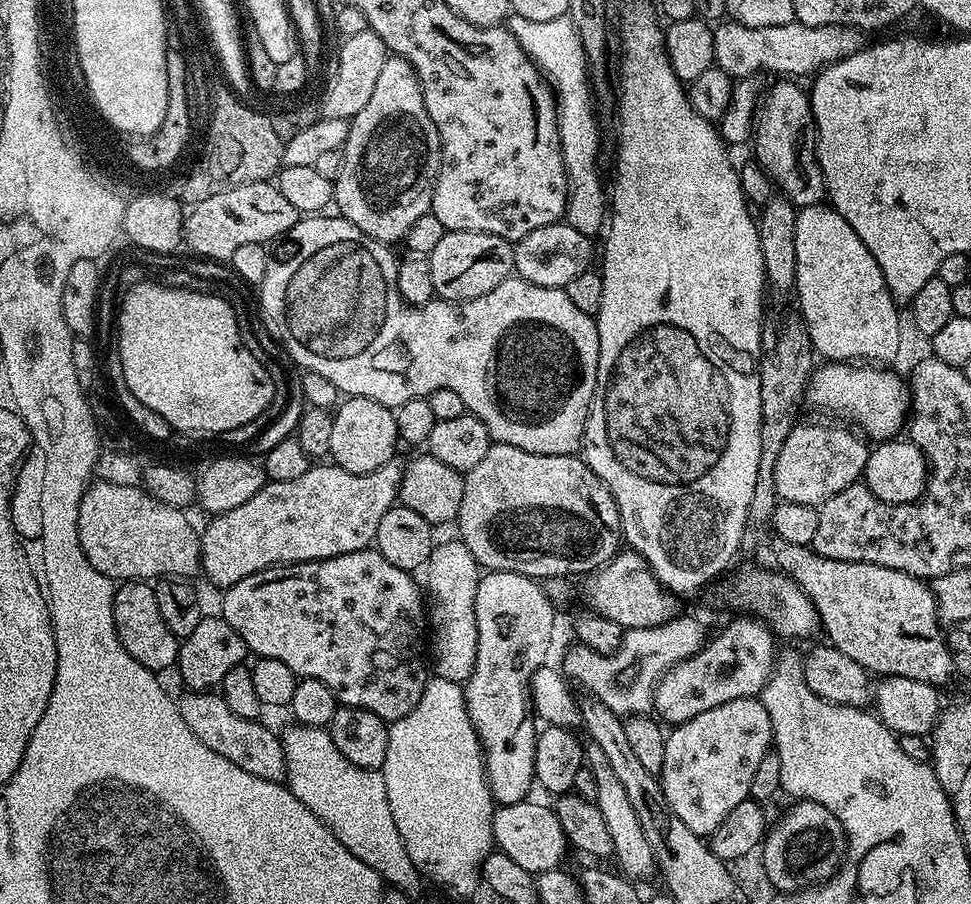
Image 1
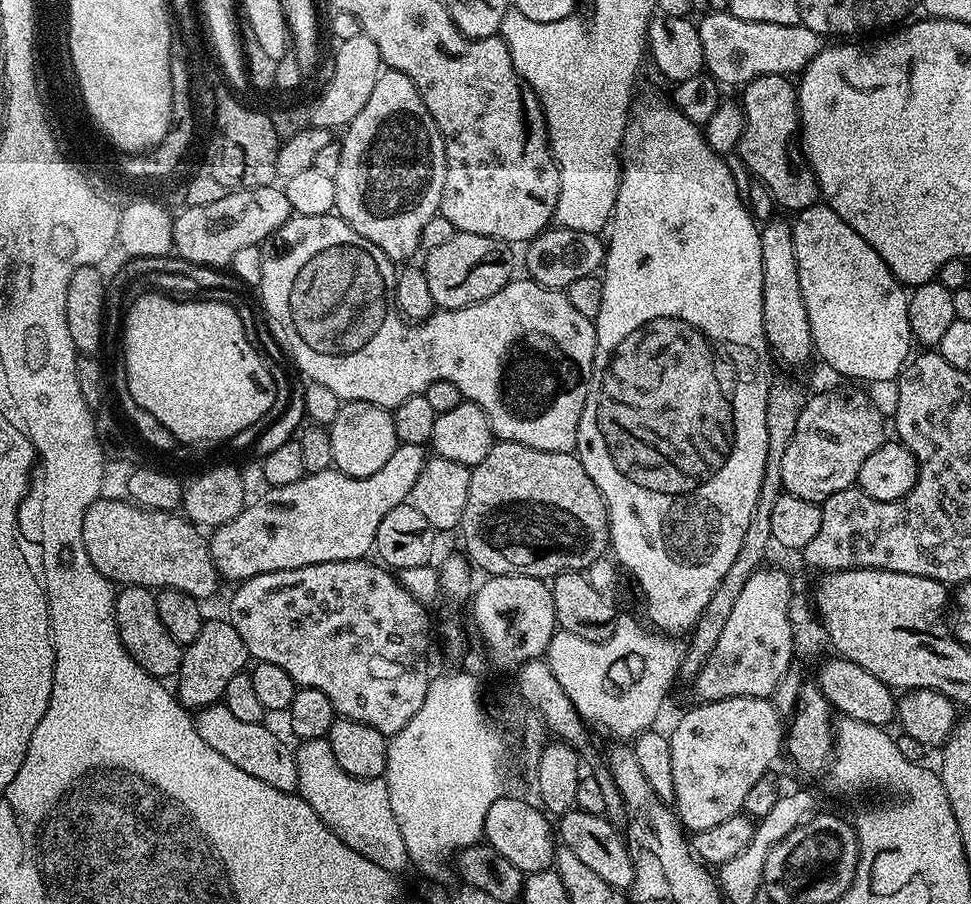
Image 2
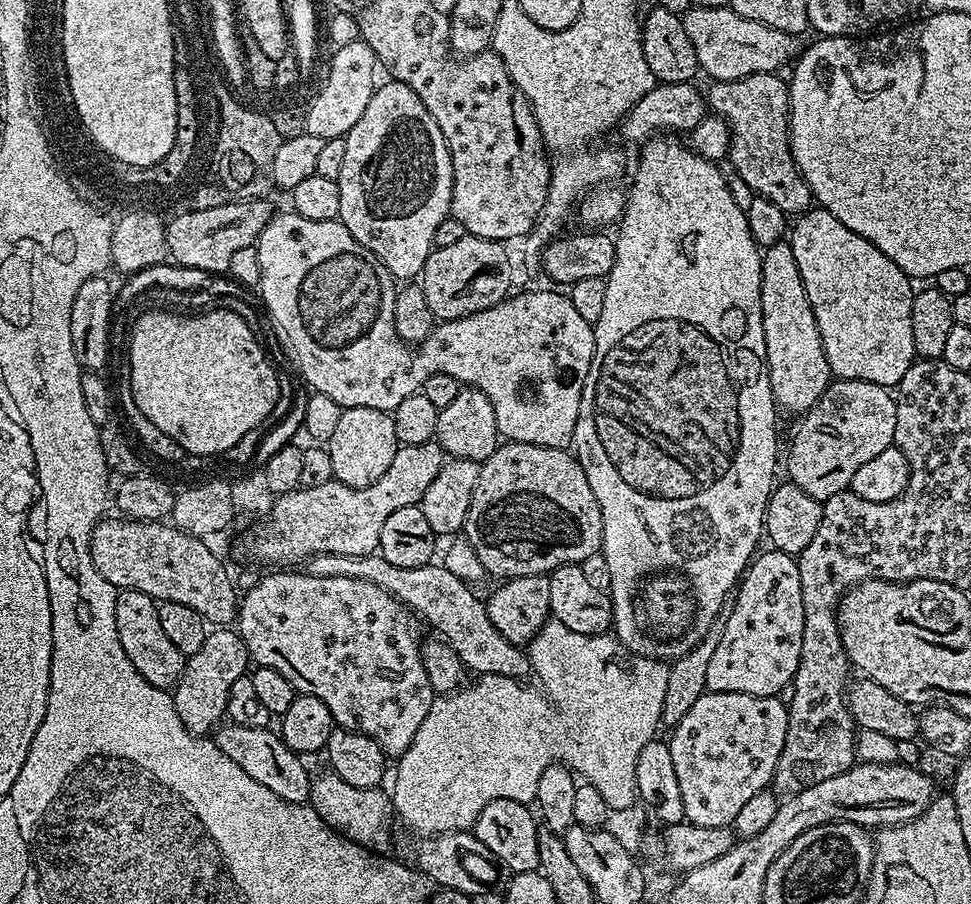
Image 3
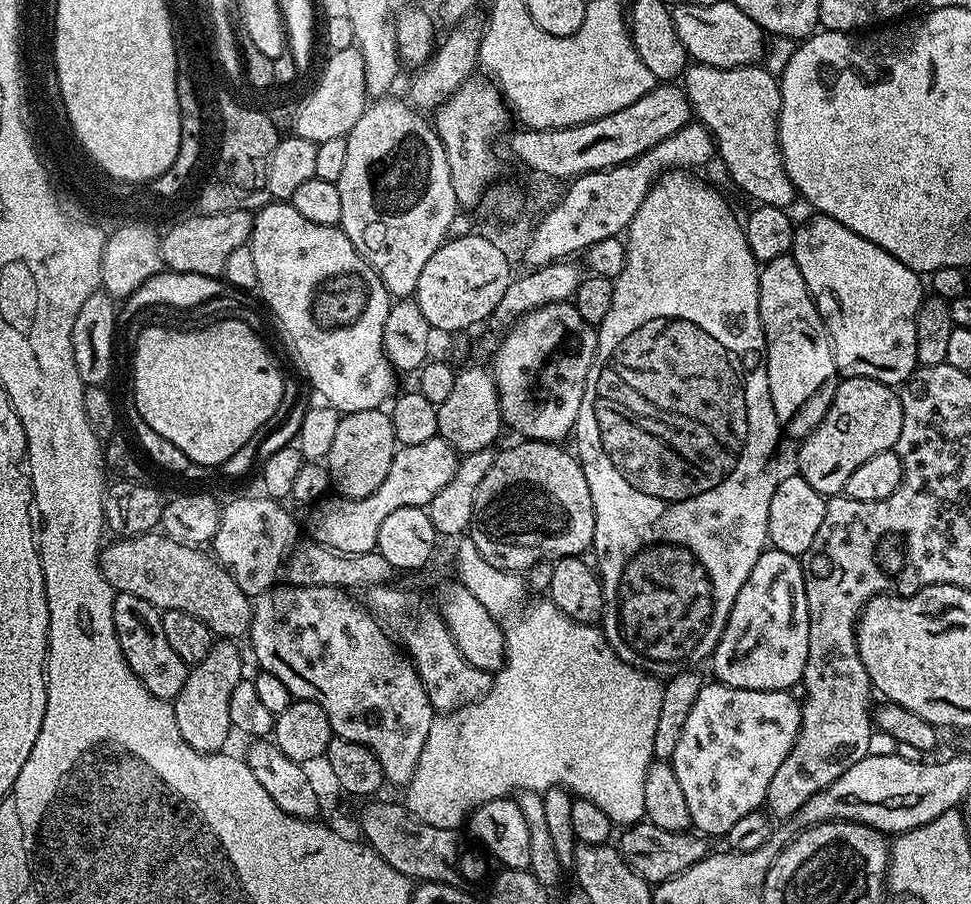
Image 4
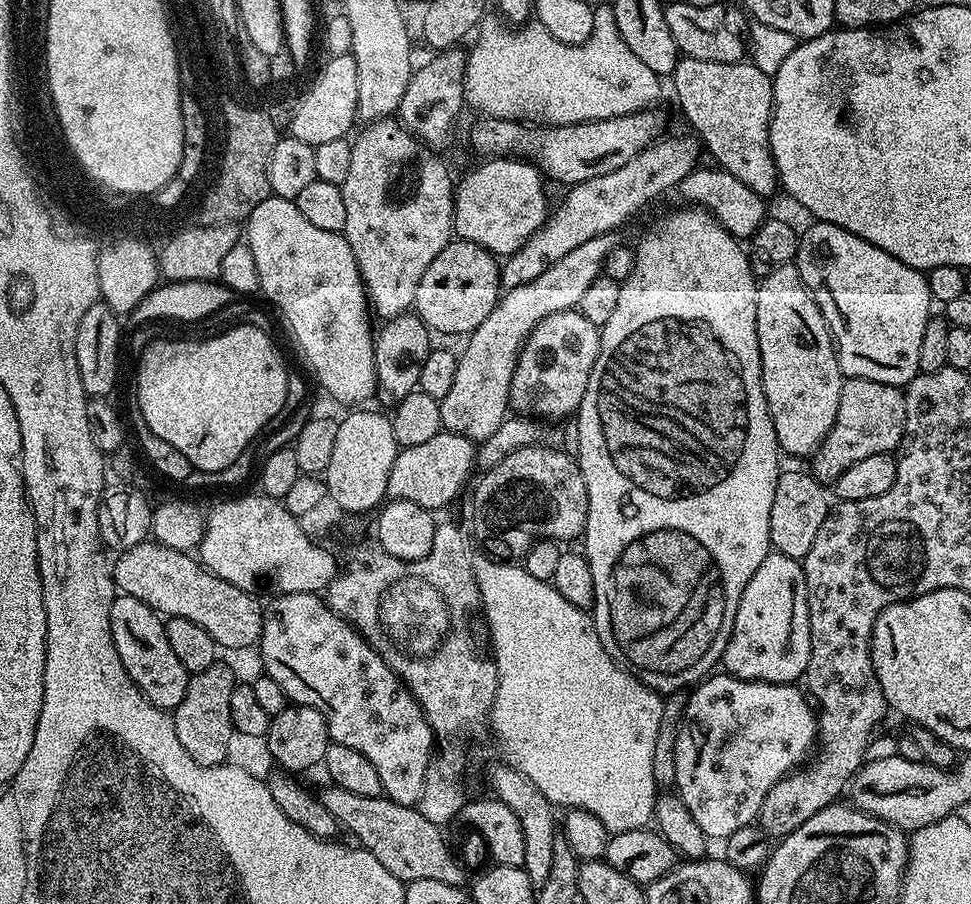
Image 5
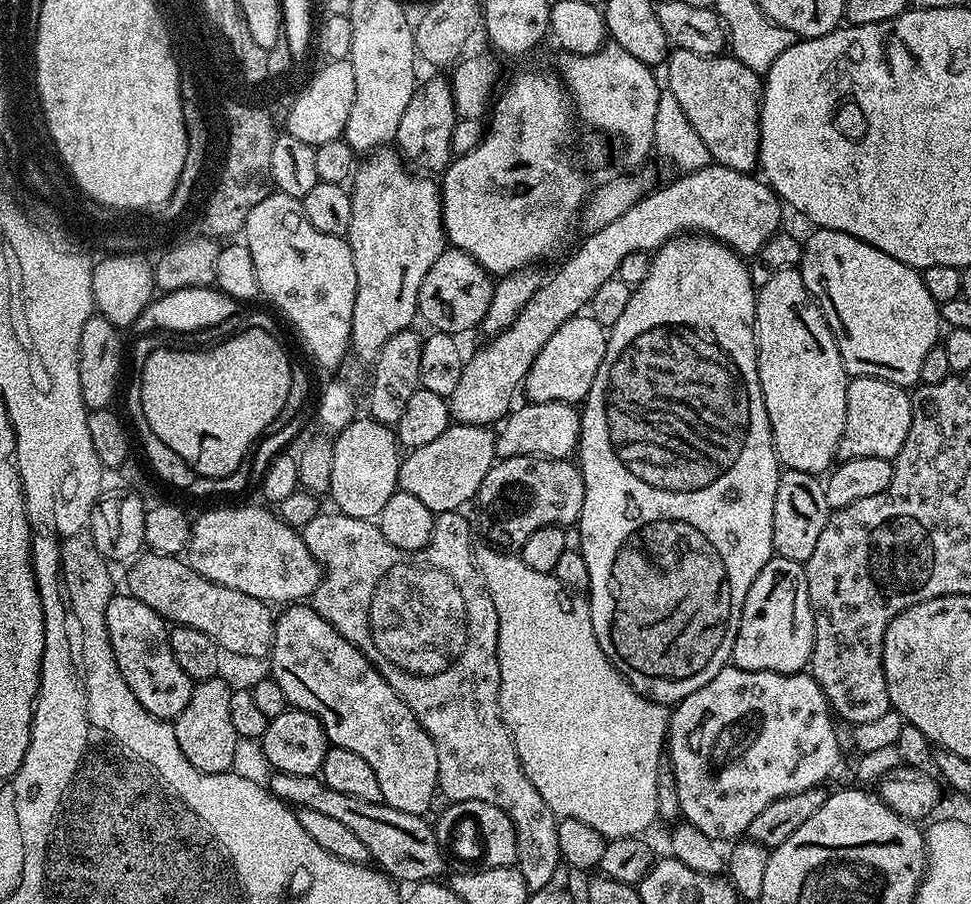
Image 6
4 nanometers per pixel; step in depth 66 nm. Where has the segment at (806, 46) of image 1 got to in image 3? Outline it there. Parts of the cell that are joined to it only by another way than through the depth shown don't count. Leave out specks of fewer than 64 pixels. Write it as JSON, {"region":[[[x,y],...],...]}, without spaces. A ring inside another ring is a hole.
{"region":[[[691,7],[682,17],[684,21],[684,29],[686,35],[690,37],[690,46],[694,46],[694,54],[700,63],[699,71],[708,75],[709,81],[713,80],[737,80],[738,78],[746,78],[750,74],[758,74],[759,72],[775,72],[781,71],[780,67],[789,60],[789,62],[797,59],[798,53],[801,51],[802,44],[799,39],[794,38],[793,33],[783,32],[782,30],[774,30],[765,24],[754,22],[750,18],[742,18],[733,10],[733,8],[694,8]]]}

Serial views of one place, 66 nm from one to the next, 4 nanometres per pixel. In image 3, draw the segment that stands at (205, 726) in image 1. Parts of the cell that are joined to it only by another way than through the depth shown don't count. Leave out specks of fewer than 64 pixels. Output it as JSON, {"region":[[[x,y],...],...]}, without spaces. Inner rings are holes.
{"region":[[[224,722],[215,729],[214,743],[223,750],[234,762],[238,762],[238,766],[242,766],[242,770],[246,770],[246,774],[250,774],[250,778],[254,778],[256,782],[262,782],[262,786],[266,786],[268,790],[274,790],[282,799],[291,804],[308,804],[312,795],[312,780],[308,772],[304,769],[301,757],[294,750],[290,750],[290,746],[286,746],[284,741],[271,727],[255,728],[246,724],[236,724],[233,722]]]}

